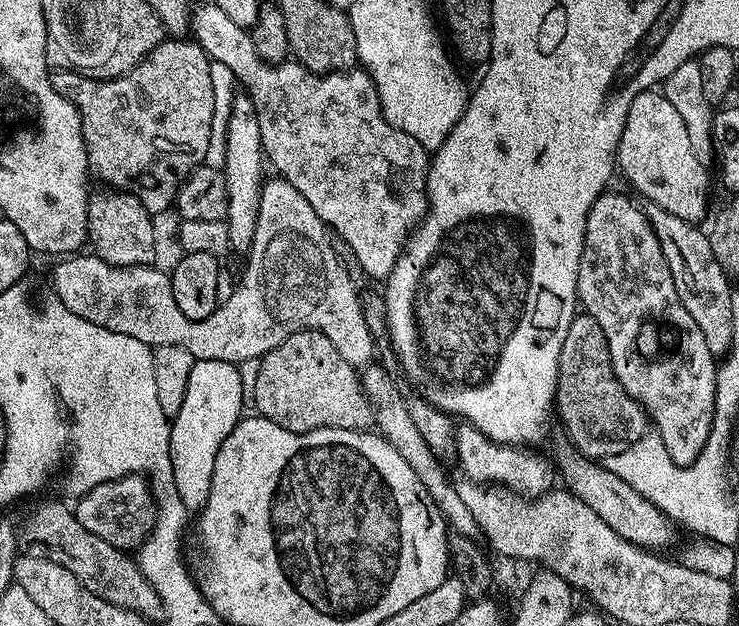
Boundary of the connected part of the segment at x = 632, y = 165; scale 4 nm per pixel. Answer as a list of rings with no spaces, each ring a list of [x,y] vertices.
[[[649,90],[638,94],[634,102],[630,102],[626,126],[618,142],[616,163],[619,171],[624,171],[625,178],[645,196],[643,199],[647,203],[662,206],[662,210],[670,210],[670,214],[695,225],[699,225],[700,219],[707,214],[709,169],[698,158],[698,154],[694,154],[686,122],[682,122],[675,106],[671,102],[666,102],[663,91]]]

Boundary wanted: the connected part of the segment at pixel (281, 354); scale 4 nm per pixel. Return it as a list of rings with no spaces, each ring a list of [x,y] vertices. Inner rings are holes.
[[[295,332],[290,334],[290,338],[286,338],[281,344],[274,346],[274,350],[270,350],[265,356],[260,357],[259,362],[260,365],[258,366],[258,374],[254,385],[254,398],[251,403],[256,407],[255,411],[259,415],[265,416],[267,420],[278,426],[282,426],[287,432],[309,432],[319,428],[341,428],[342,430],[362,432],[373,427],[372,403],[366,398],[364,388],[360,385],[357,369],[353,368],[350,362],[346,362],[346,358],[342,358],[342,354],[338,354],[338,350],[334,350],[334,342],[330,342],[330,338],[326,338],[326,334],[321,332]]]

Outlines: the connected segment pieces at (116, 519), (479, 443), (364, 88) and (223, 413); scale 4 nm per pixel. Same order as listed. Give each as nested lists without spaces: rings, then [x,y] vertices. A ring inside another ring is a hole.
[[[132,473],[120,479],[100,483],[74,504],[73,512],[79,522],[98,538],[116,549],[130,552],[139,549],[147,536],[151,535],[156,521],[156,506],[151,485],[141,473]]]
[[[461,423],[456,428],[456,460],[465,477],[477,480],[485,486],[508,488],[516,495],[525,498],[542,496],[553,491],[554,464],[544,456],[539,456],[536,450],[519,444],[499,444],[494,442],[482,430],[472,424]]]
[[[208,2],[205,8],[193,7],[191,9],[190,36],[198,46],[202,46],[202,50],[209,60],[222,62],[222,66],[227,66],[231,70],[243,91],[252,99],[252,105],[258,114],[260,145],[264,148],[267,163],[273,164],[280,171],[277,172],[279,179],[290,182],[290,186],[294,186],[294,190],[298,190],[298,194],[302,194],[302,198],[306,198],[306,202],[310,202],[310,206],[314,206],[314,214],[318,214],[320,221],[335,235],[342,237],[346,246],[350,246],[350,250],[354,250],[354,258],[358,258],[360,272],[363,275],[373,276],[377,282],[383,281],[390,274],[390,270],[394,270],[394,262],[400,256],[401,250],[404,249],[404,244],[411,236],[413,228],[424,219],[424,213],[428,210],[427,187],[430,154],[421,144],[414,142],[414,138],[410,138],[410,134],[406,134],[402,130],[390,126],[390,122],[386,122],[386,118],[382,114],[378,90],[374,86],[370,74],[359,66],[349,68],[346,72],[311,72],[305,64],[292,58],[284,60],[280,64],[268,64],[265,60],[258,58],[258,50],[254,50],[251,31],[238,26],[225,11],[220,9],[220,6],[213,2]]]
[[[217,359],[195,360],[192,363],[182,407],[170,422],[171,470],[179,500],[190,512],[204,508],[209,498],[210,478],[222,442],[232,433],[244,414],[246,403],[242,400],[242,376],[239,365]]]

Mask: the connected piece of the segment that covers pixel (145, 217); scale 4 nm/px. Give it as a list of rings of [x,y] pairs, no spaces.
[[[100,186],[88,197],[88,238],[91,251],[110,266],[151,265],[156,256],[156,228],[152,225],[153,213],[142,206],[129,192]]]

